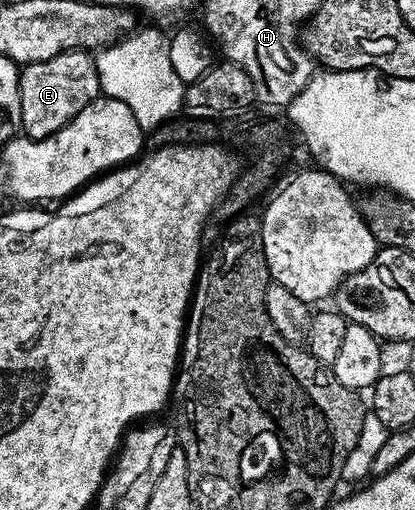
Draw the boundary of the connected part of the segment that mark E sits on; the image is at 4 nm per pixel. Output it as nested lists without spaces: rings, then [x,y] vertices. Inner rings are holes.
[[[88,50],[64,51],[47,61],[24,64],[19,71],[21,131],[30,139],[51,137],[101,94],[97,60]]]

